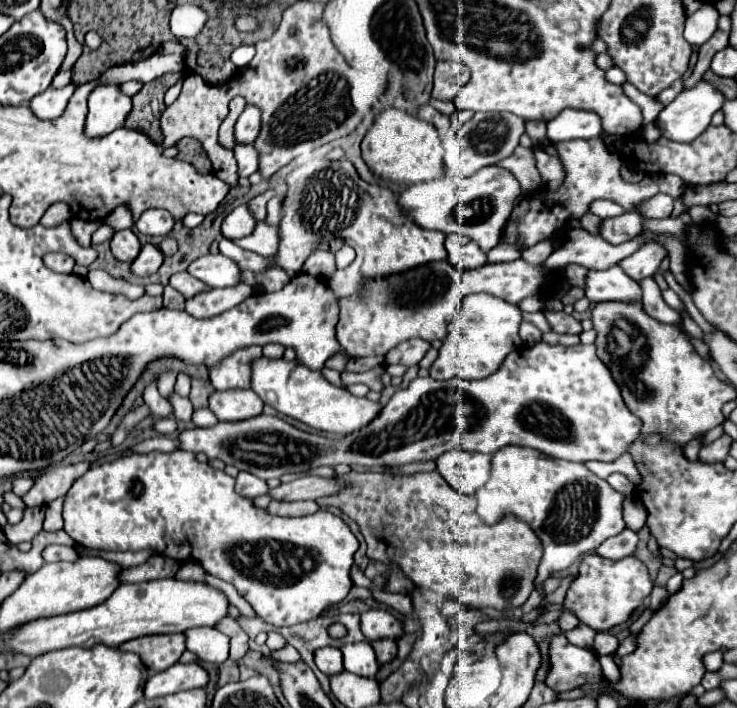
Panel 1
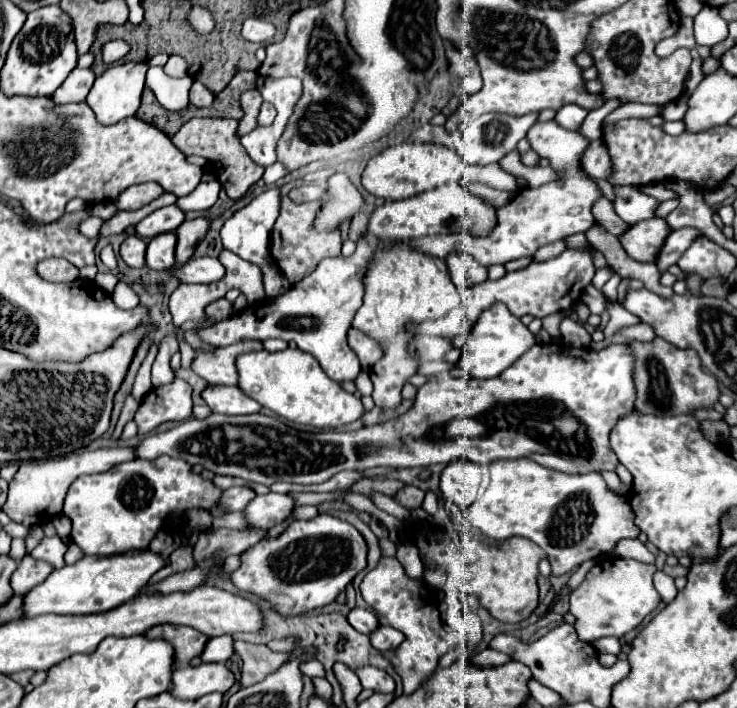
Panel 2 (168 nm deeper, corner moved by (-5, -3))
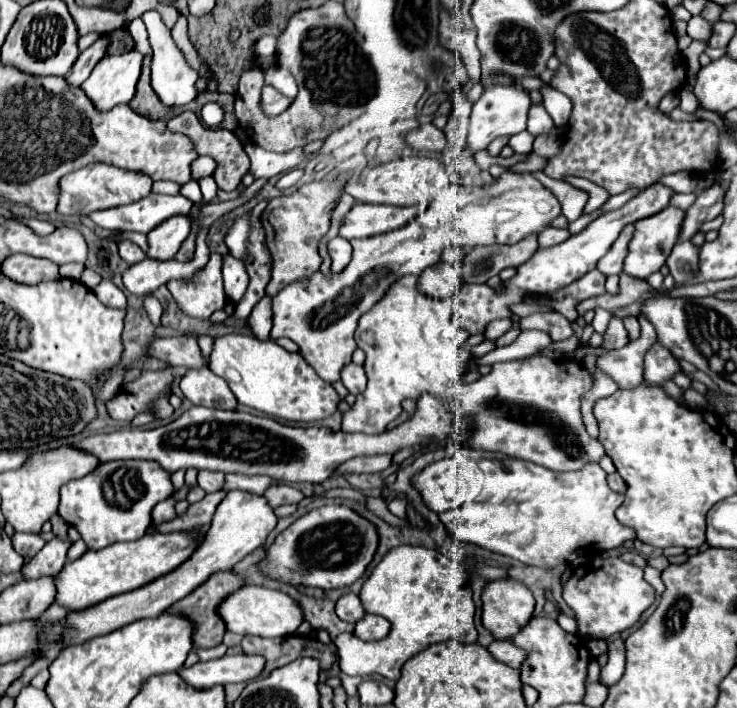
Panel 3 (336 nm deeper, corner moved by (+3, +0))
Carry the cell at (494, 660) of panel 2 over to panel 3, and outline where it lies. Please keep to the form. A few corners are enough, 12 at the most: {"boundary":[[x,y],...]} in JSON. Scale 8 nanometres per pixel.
{"boundary":[[507,640],[487,646],[491,656],[511,668],[521,668],[525,652]]}

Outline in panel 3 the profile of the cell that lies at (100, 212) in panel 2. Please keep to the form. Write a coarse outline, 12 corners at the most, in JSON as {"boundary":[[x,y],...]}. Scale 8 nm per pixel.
{"boundary":[[149,194],[139,202],[91,212],[111,232],[151,232],[189,214],[193,202]]}

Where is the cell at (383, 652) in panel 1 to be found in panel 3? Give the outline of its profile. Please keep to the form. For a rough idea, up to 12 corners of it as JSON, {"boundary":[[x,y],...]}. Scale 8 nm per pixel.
{"boundary":[[367,614],[355,624],[355,636],[365,642],[383,640],[391,624]]}

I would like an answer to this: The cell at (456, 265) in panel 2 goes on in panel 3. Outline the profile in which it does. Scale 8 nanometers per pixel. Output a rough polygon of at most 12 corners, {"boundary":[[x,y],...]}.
{"boundary":[[435,264],[419,276],[419,290],[433,298],[453,298],[461,272]]}

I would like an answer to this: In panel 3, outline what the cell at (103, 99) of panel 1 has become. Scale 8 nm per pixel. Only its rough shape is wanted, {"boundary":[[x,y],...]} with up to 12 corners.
{"boundary":[[137,50],[105,56],[83,82],[99,112],[131,102],[141,74]]}

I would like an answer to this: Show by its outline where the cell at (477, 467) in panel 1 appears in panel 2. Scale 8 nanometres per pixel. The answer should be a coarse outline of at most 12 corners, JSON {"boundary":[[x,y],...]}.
{"boundary":[[451,461],[441,473],[447,503],[467,509],[481,483],[481,465]]}

